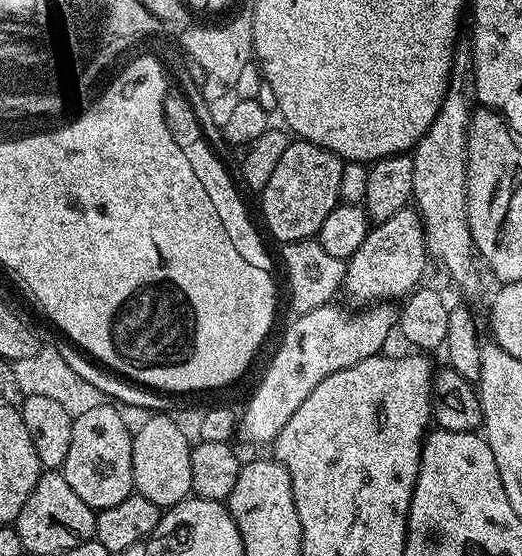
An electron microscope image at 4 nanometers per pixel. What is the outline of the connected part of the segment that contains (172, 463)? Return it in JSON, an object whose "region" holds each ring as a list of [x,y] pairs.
{"region":[[[171,415],[149,416],[152,417],[140,429],[132,432],[132,487],[135,495],[154,502],[154,506],[161,510],[167,510],[193,495],[190,478],[193,445],[188,444]]]}

